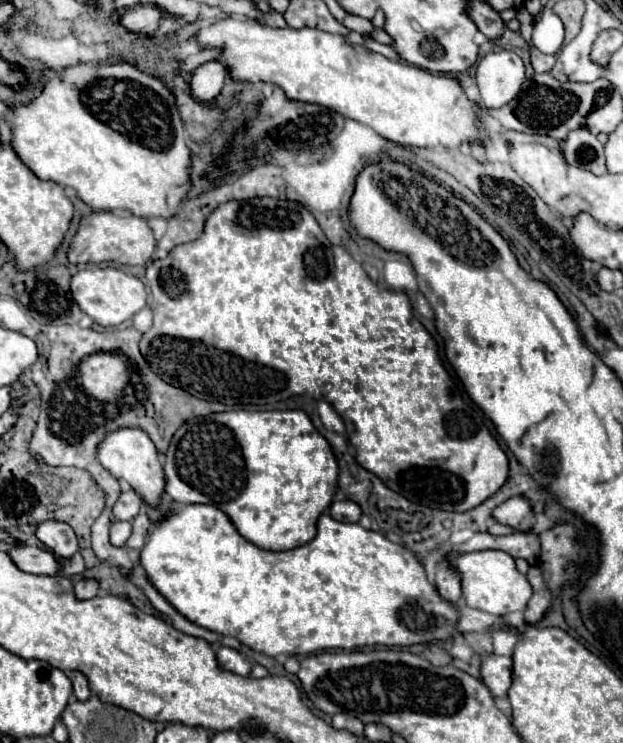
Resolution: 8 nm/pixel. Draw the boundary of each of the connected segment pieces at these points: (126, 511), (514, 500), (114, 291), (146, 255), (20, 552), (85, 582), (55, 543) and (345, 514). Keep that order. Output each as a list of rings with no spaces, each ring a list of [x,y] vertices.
[[[131,489],[121,493],[117,503],[113,505],[113,519],[115,521],[133,521],[141,511],[141,497]]]
[[[511,497],[509,501],[501,503],[493,511],[493,517],[503,525],[513,527],[515,531],[529,531],[535,523],[533,505],[525,497]]]
[[[93,267],[75,273],[71,279],[71,293],[75,303],[103,327],[121,325],[147,305],[145,285],[135,275],[129,275],[117,267]]]
[[[97,211],[85,217],[79,225],[79,231],[69,247],[71,263],[113,263],[113,265],[145,265],[153,257],[157,241],[153,237],[151,227],[143,217],[113,213],[113,211]]]
[[[17,547],[9,551],[9,557],[17,563],[17,567],[25,573],[33,575],[57,575],[61,571],[61,563],[51,551],[41,547]]]
[[[79,579],[77,583],[75,583],[75,595],[79,597],[79,599],[91,599],[91,597],[95,597],[99,593],[99,581],[97,579]]]
[[[47,519],[45,523],[37,525],[35,535],[59,557],[71,557],[77,551],[77,535],[69,523]]]
[[[333,501],[331,507],[329,507],[333,519],[337,521],[343,521],[343,523],[357,523],[359,517],[361,517],[361,507],[357,507],[357,503],[353,501]]]

